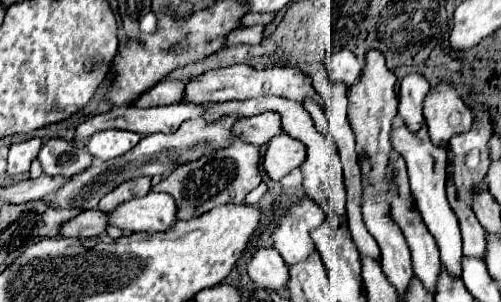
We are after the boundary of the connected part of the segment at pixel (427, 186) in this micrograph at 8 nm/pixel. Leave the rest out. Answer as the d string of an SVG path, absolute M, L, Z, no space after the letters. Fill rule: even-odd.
M407 127L393 129L393 151L403 155L407 161L409 171L409 183L413 187L413 197L417 199L417 209L421 211L421 217L429 229L429 233L435 237L439 251L441 251L441 263L445 265L445 271L453 279L461 279L461 261L463 261L463 247L461 247L461 229L457 223L457 215L451 209L445 193L445 167L447 167L447 153L445 149L439 149L431 143L427 127L423 127L417 135L409 133Z

